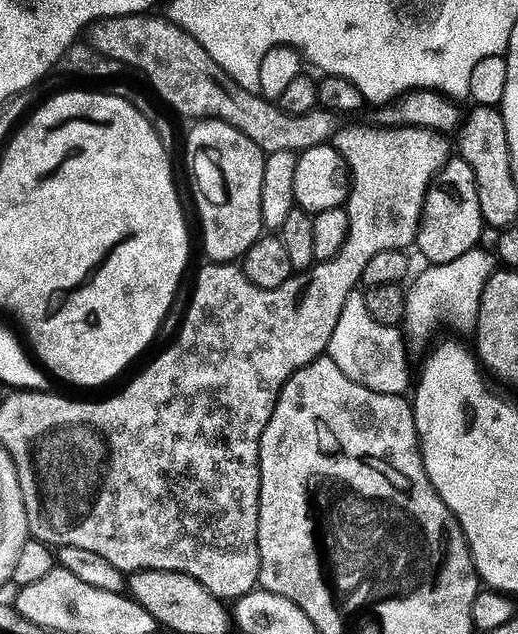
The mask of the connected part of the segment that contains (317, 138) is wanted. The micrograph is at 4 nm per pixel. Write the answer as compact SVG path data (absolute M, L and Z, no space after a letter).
M167 16L108 17L91 26L90 44L103 57L115 61L117 66L129 65L137 69L152 84L152 89L173 109L193 122L221 121L230 123L246 139L250 139L264 154L290 151L297 155L319 145L327 145L338 132L337 114L319 107L310 113L295 117L286 113L274 101L268 101L259 92L246 91L194 39L182 31Z

